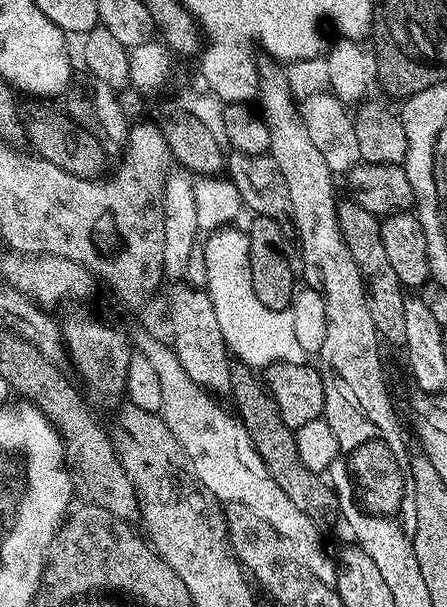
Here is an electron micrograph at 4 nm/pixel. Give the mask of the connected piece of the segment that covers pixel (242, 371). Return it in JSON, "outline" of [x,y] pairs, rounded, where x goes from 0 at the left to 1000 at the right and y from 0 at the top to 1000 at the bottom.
{"outline":[[[526,600],[515,610],[510,647],[523,652],[521,672],[528,675],[528,685],[550,702],[573,743],[606,778],[609,789],[635,806],[644,822],[685,848],[700,855],[749,850],[752,820],[745,804],[714,781],[689,776],[689,769],[671,763],[671,743],[662,743],[658,722],[660,708],[649,707],[644,697],[635,697],[617,657],[593,633],[579,623],[575,628],[566,618],[570,616],[548,601]]]}

